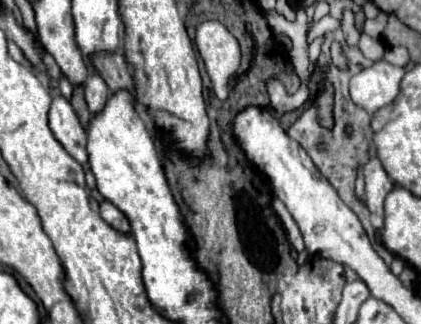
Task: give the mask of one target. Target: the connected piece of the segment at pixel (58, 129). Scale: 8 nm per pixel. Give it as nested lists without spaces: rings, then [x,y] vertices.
[[[55,95],[49,111],[49,127],[65,151],[79,163],[87,161],[87,131],[81,127],[71,103],[63,95]]]

